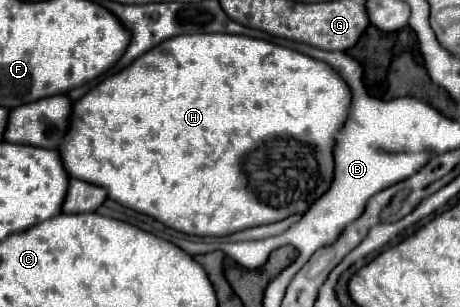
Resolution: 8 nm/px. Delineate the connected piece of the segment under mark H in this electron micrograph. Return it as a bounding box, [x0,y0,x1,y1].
[59,34,351,236]

